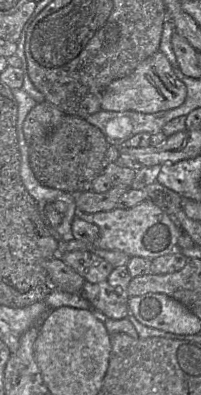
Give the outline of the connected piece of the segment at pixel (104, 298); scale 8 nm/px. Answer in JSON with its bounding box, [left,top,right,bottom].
[81,281,130,319]

